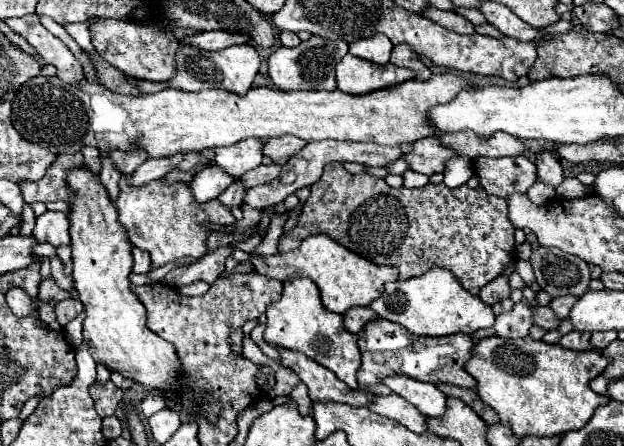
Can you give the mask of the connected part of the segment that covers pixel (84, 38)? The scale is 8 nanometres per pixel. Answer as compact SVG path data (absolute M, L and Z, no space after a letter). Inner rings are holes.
M84 21L84 23L66 23L64 29L70 33L70 37L72 37L82 49L86 49L88 53L96 53L96 51L94 51L94 45L92 45L92 41L90 41L90 31L88 31L88 23L86 23L86 21Z

